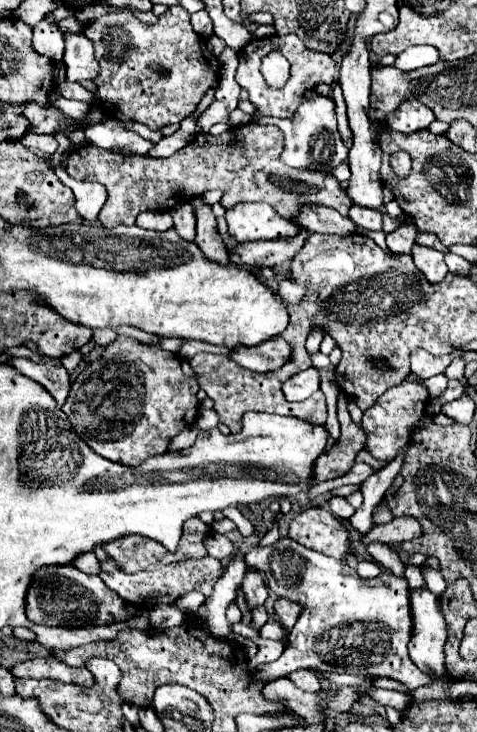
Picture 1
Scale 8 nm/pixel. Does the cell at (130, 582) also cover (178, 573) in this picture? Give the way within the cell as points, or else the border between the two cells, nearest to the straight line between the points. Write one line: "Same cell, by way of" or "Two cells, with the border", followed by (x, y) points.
Same cell, by way of (146, 579)

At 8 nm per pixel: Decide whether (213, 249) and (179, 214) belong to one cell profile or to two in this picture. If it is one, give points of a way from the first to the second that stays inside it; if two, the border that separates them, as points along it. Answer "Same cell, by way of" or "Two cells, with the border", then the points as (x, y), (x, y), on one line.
Two cells, with the border (188, 202), (193, 207), (196, 218), (195, 242)

